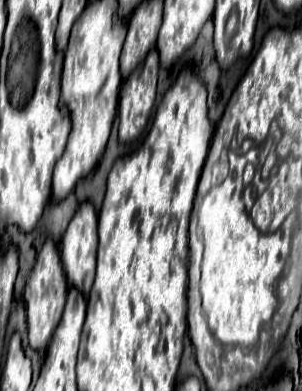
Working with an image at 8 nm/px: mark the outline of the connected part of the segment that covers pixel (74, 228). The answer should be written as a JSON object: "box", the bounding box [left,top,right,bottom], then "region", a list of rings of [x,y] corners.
{"box":[60,201,98,295],"region":[[[92,201],[78,205],[78,211],[70,219],[64,237],[60,241],[62,265],[68,283],[76,287],[82,295],[90,293],[96,269],[96,245],[98,245],[98,215]]]}

